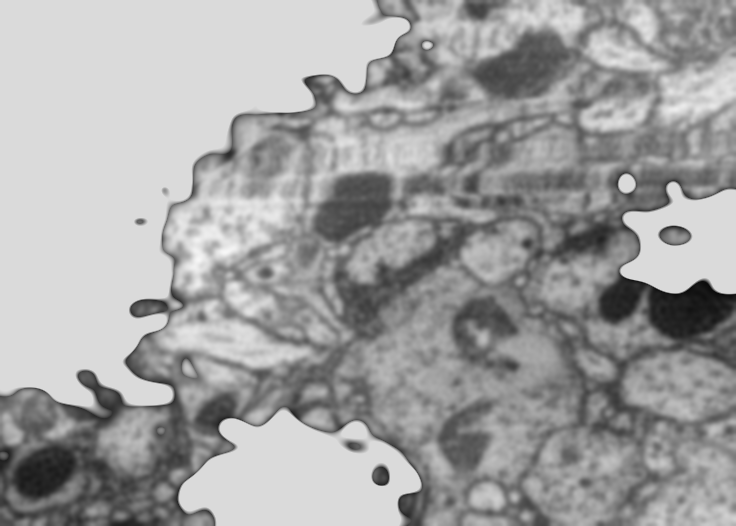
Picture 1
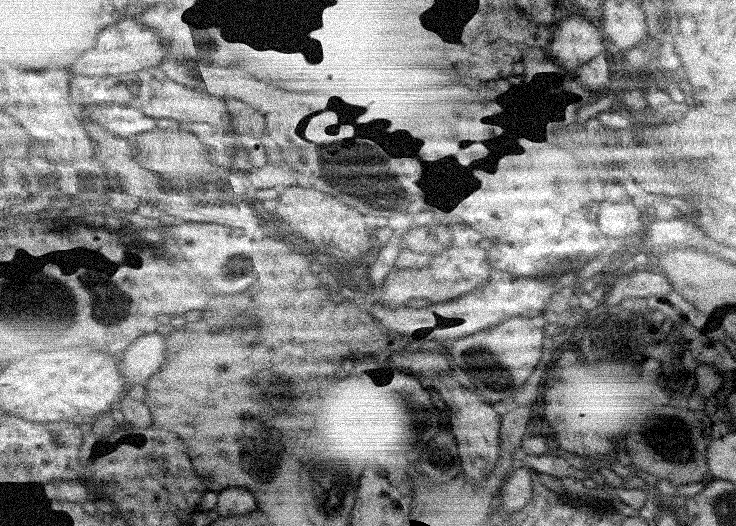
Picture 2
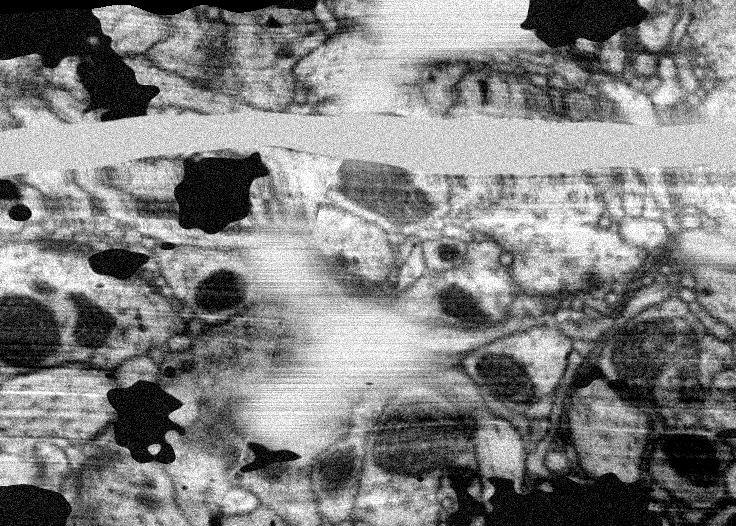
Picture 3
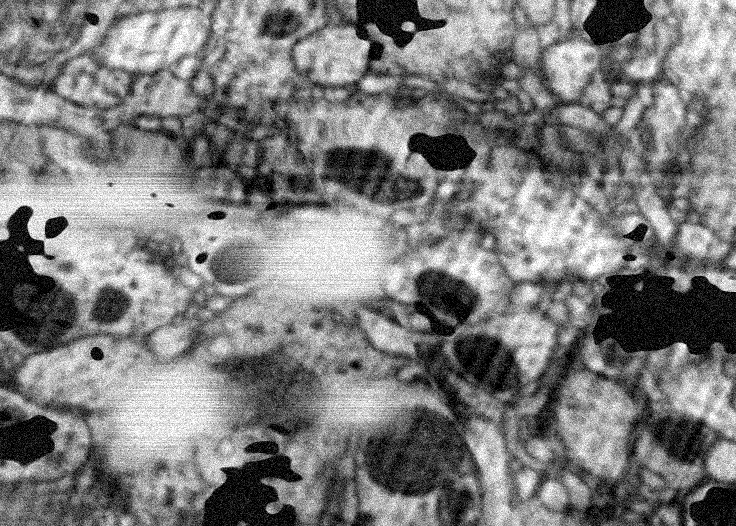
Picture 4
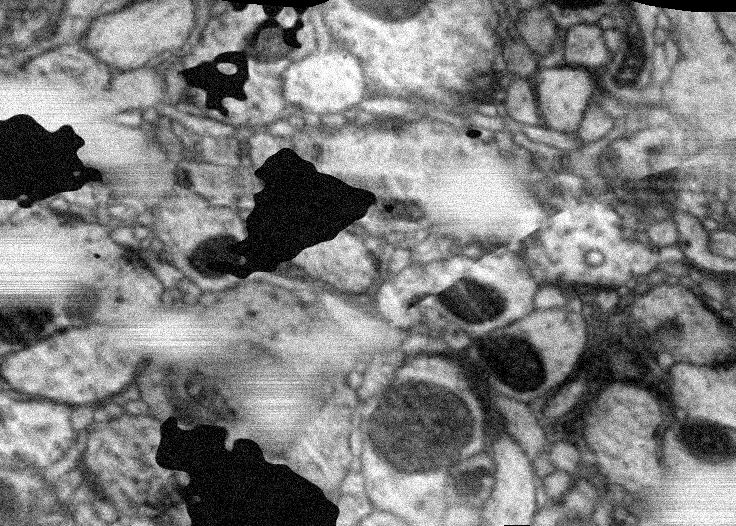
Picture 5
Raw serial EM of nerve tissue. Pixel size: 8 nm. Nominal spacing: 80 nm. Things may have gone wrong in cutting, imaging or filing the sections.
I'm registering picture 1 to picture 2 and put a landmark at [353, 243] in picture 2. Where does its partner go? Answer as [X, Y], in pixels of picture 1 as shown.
[358, 274]

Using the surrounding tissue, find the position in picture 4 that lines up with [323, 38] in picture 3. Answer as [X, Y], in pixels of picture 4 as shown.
[325, 19]

